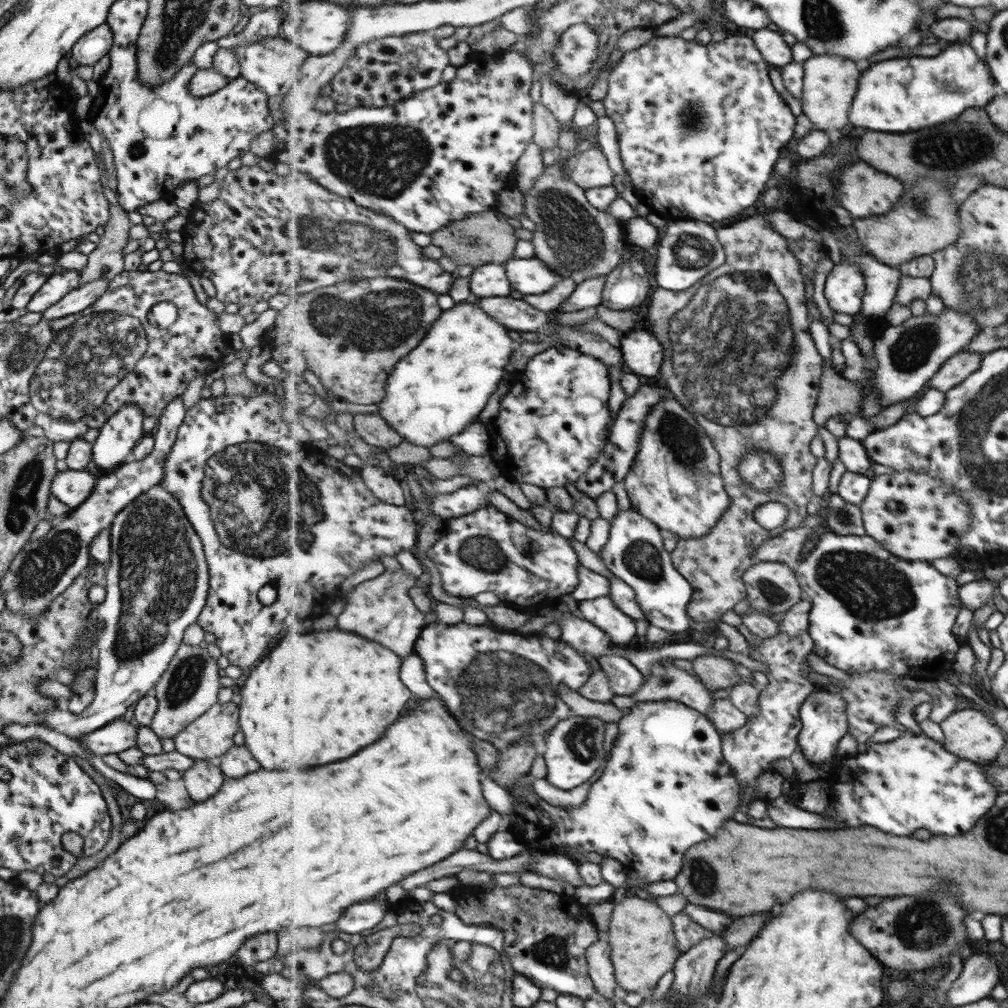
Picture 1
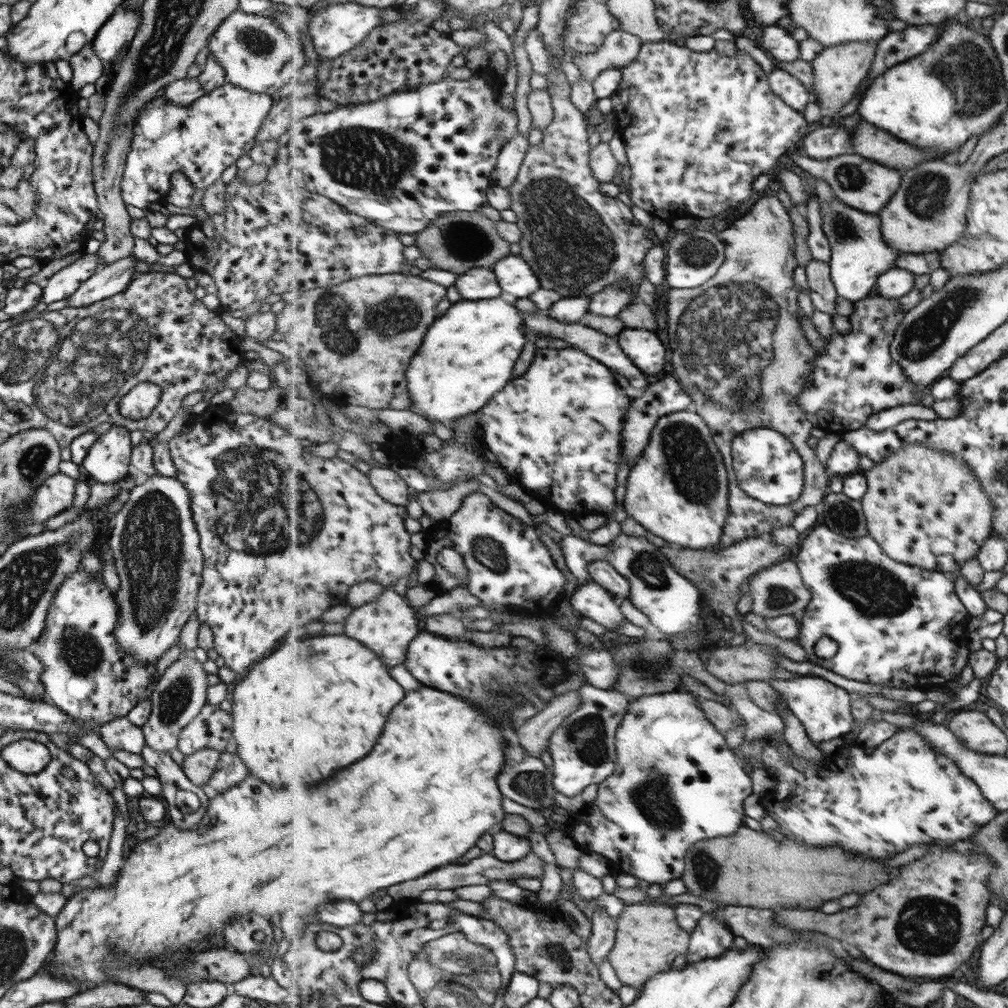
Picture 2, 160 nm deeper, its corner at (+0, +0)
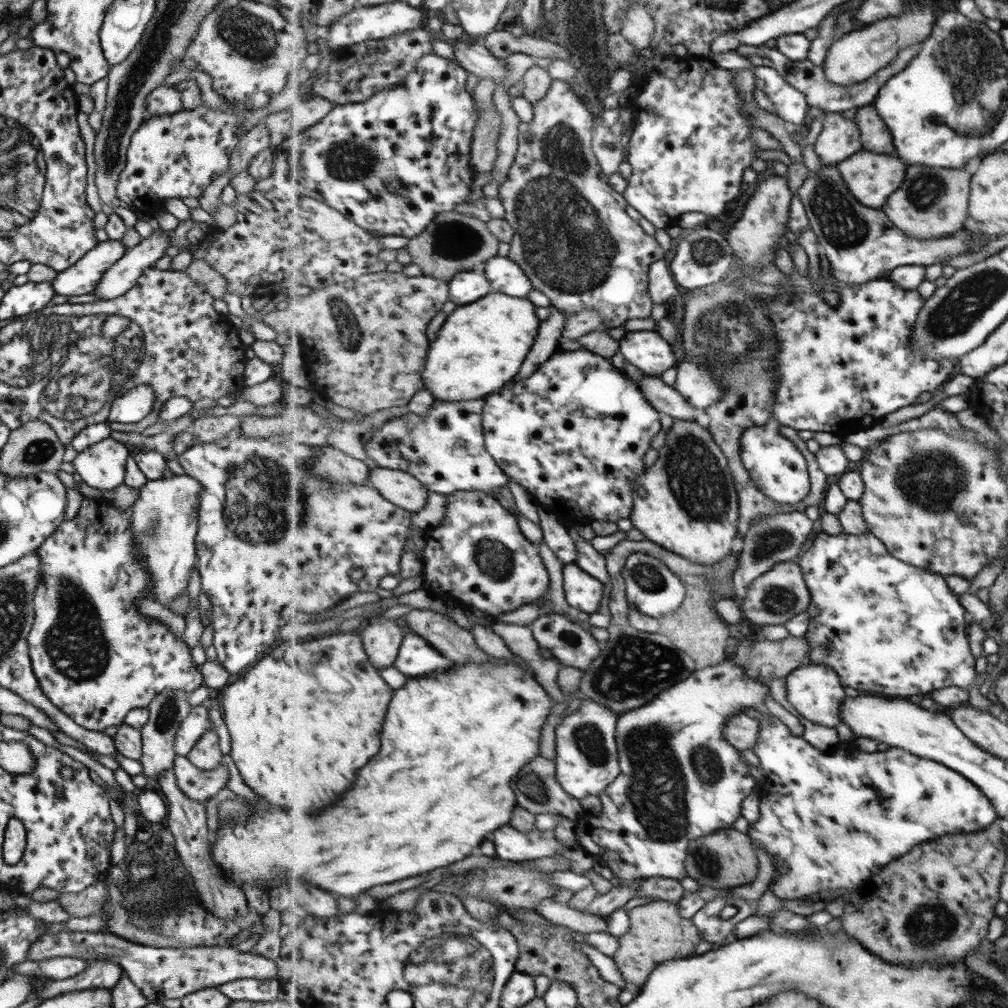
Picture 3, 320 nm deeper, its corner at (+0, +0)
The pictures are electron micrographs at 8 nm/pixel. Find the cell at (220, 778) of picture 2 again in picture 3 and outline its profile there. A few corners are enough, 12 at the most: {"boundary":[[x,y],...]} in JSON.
{"boundary":[[174,755],[175,785],[189,800],[207,802],[226,787],[224,765],[199,770]]}

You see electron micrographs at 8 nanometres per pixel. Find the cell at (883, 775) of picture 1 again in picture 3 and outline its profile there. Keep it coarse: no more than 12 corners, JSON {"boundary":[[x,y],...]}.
{"boundary":[[763,711],[748,833],[782,900],[860,888],[992,802],[904,748],[819,750]]}

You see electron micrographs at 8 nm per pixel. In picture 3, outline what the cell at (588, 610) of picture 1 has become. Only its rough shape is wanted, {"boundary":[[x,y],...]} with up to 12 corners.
{"boundary":[[576,562],[564,565],[567,602],[593,614],[603,608],[603,581]]}

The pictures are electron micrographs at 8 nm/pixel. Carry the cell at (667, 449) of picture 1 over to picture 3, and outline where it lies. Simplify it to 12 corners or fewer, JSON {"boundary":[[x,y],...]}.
{"boundary":[[674,419],[634,482],[645,538],[713,566],[739,492],[709,428]]}

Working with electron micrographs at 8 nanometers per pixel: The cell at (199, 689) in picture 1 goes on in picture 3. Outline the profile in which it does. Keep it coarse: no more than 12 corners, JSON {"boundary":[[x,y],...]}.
{"boundary":[[160,690],[139,730],[148,783],[172,769],[188,693]]}

